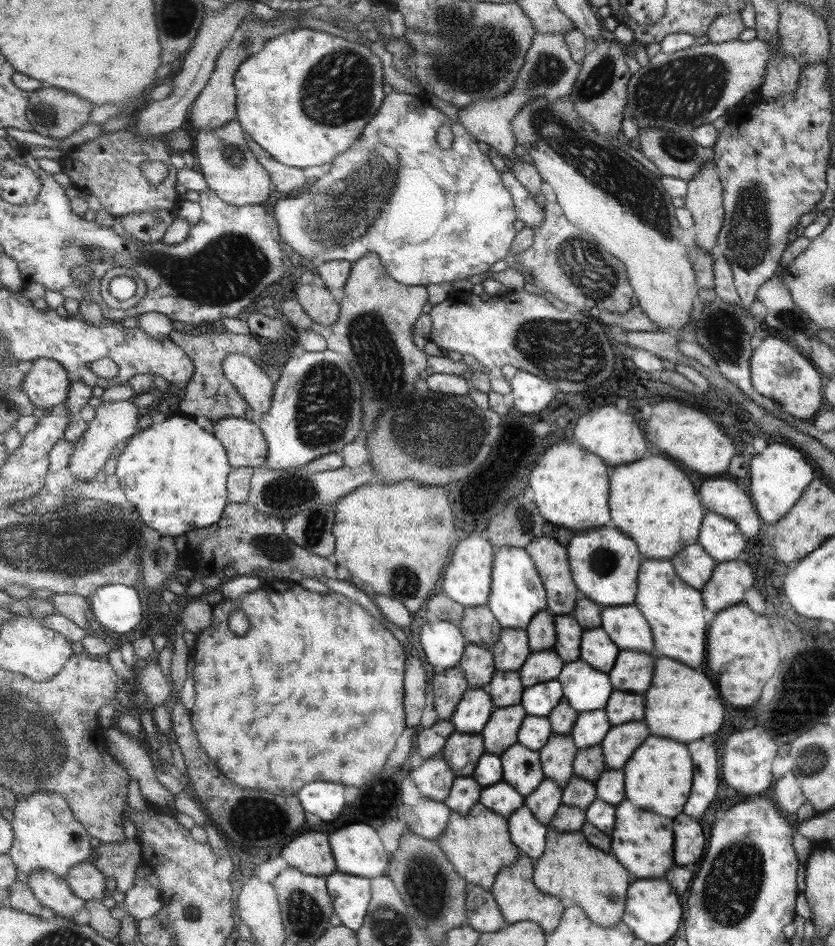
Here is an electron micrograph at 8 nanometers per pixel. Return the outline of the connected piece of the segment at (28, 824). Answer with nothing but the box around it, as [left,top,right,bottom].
[8,791,94,877]

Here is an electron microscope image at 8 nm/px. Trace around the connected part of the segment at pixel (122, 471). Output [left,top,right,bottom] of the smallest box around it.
[116,415,233,537]

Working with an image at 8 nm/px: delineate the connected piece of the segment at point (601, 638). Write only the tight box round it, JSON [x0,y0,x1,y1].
[580,626,619,673]

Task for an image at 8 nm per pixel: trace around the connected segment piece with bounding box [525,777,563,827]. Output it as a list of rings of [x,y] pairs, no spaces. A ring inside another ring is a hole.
[[[544,777],[541,787],[526,797],[526,804],[546,827],[562,804],[562,789],[555,781]]]

